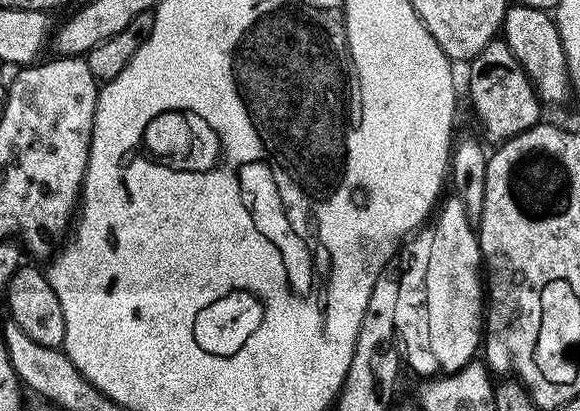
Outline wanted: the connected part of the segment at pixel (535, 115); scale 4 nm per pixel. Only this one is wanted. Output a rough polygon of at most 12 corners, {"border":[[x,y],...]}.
{"border":[[504,39],[468,62],[493,143],[542,120],[542,98]]}

